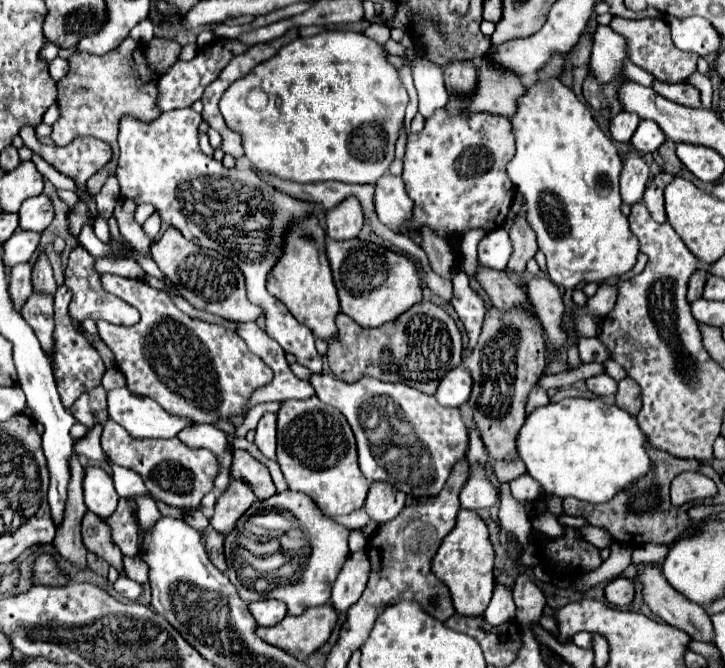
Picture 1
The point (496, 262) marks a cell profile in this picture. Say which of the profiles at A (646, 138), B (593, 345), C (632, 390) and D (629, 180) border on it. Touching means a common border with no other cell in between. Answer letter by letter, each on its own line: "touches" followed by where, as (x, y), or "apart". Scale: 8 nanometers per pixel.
A: apart
B: apart
C: apart
D: apart

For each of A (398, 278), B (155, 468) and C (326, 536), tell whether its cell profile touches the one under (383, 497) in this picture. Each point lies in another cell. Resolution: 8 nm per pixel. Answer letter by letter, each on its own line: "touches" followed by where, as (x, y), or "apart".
A: apart
B: apart
C: apart

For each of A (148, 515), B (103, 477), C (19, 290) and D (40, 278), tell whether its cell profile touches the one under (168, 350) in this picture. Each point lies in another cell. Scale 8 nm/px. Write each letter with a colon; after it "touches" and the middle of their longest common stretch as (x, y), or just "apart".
A: apart
B: apart
C: apart
D: apart

